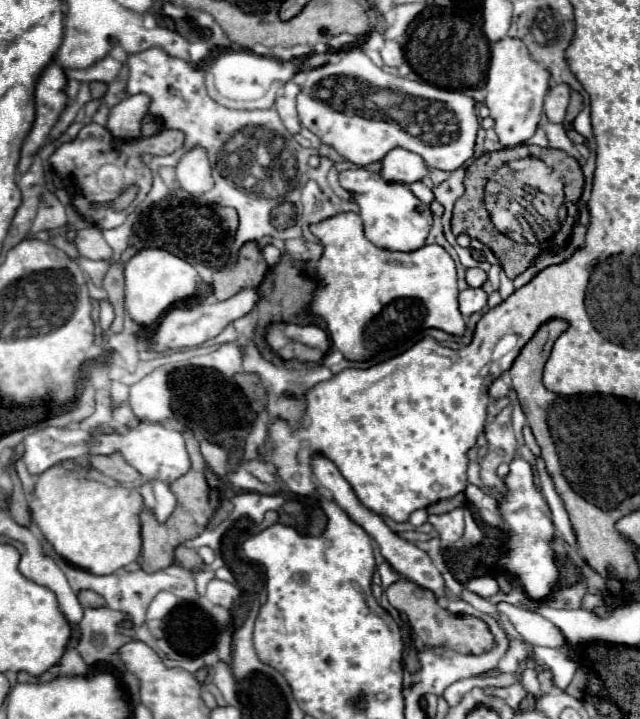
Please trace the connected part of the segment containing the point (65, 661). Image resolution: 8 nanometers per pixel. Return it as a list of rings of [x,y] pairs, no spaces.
[[[71,648],[61,658],[61,664],[57,664],[51,672],[47,672],[47,674],[41,676],[41,682],[47,682],[47,680],[51,680],[53,676],[59,676],[59,674],[63,674],[63,676],[87,676],[87,672],[89,672],[87,664],[79,656],[77,648]]]

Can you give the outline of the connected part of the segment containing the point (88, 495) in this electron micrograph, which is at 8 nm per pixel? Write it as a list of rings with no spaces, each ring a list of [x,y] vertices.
[[[55,466],[39,476],[29,500],[31,520],[41,530],[43,538],[53,546],[53,550],[65,562],[97,576],[113,574],[115,570],[135,562],[141,554],[141,528],[137,524],[137,512],[141,512],[141,508],[143,500],[135,488],[105,488],[105,484],[91,478],[81,478],[79,474],[61,466]]]

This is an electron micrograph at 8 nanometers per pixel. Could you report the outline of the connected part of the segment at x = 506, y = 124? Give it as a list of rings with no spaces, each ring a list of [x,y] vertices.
[[[503,38],[491,46],[491,64],[485,86],[485,104],[491,110],[491,118],[495,120],[495,132],[501,146],[511,148],[525,144],[537,130],[543,112],[543,98],[549,90],[549,72],[531,60],[529,50],[525,44],[521,44],[521,40]]]

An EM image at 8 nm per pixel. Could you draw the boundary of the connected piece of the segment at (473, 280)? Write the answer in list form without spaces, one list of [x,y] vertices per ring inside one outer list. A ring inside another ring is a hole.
[[[469,268],[467,274],[465,274],[465,280],[471,288],[479,288],[483,286],[483,282],[487,280],[487,274],[481,270],[481,268]]]

